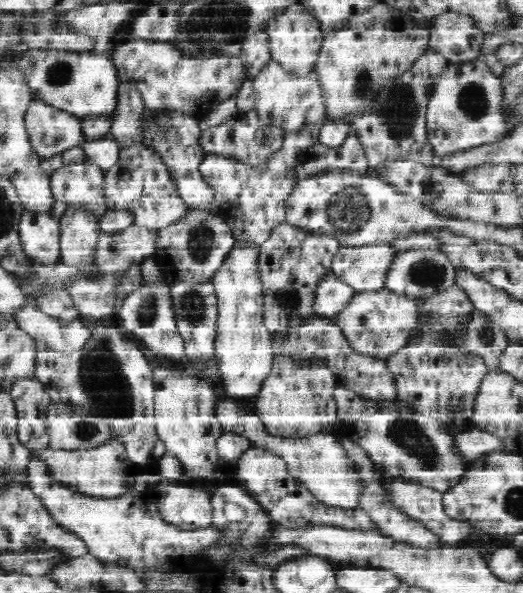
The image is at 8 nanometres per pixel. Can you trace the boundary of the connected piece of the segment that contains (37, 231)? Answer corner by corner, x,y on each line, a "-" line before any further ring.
25,211
20,221
23,249
37,266
61,262
60,219
50,213

